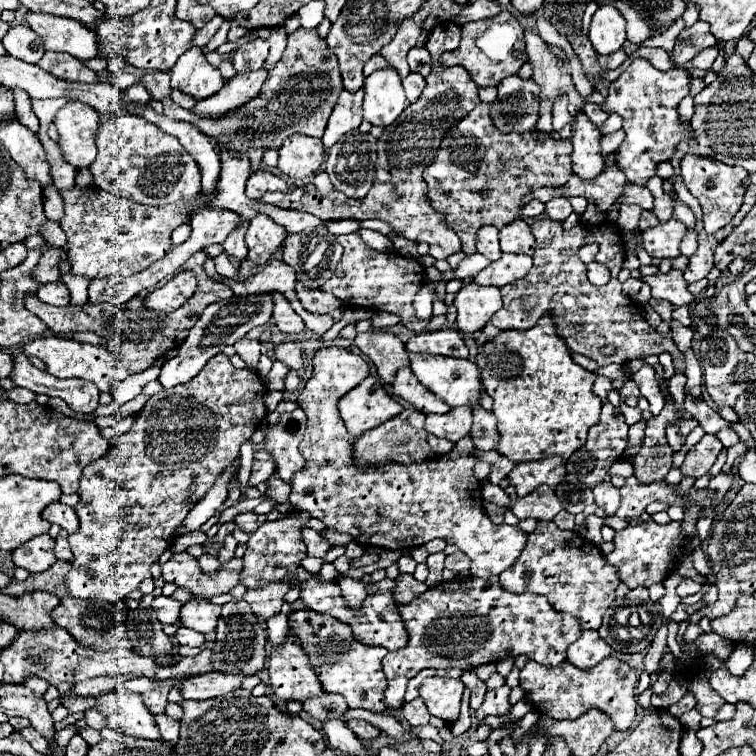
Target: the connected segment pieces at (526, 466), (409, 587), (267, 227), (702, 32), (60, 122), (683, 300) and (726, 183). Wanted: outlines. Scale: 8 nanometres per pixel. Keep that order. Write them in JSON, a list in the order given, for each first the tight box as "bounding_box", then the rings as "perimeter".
[{"bounding_box":[508,457,566,497],"perimeter":[[[548,457],[532,463],[518,463],[516,469],[508,475],[508,479],[510,485],[516,487],[516,495],[524,497],[526,493],[532,493],[540,485],[556,489],[564,475],[566,475],[564,461],[560,457]]]},{"bounding_box":[392,575,428,607],"perimeter":[[[398,575],[394,579],[394,589],[392,589],[396,607],[414,601],[414,597],[420,597],[426,589],[428,585],[424,581],[416,581],[414,575]]]},{"bounding_box":[246,215,286,265],"perimeter":[[[268,215],[254,217],[246,231],[248,259],[258,265],[268,263],[274,257],[274,253],[280,249],[284,233],[286,233],[286,229],[278,223],[274,223]]]},{"bounding_box":[672,21,718,63],"perimeter":[[[696,21],[692,27],[686,27],[680,33],[680,39],[676,41],[676,47],[672,49],[672,61],[674,63],[688,63],[702,49],[714,47],[716,43],[718,43],[718,39],[710,33],[710,25]]]},{"bounding_box":[54,101,100,169],"perimeter":[[[70,101],[66,103],[54,117],[54,125],[58,129],[58,145],[64,151],[64,157],[76,169],[90,167],[96,159],[96,131],[100,127],[98,113],[82,103]]]},{"bounding_box":[642,271,694,307],"perimeter":[[[668,271],[668,273],[656,273],[652,277],[642,277],[652,287],[652,297],[666,299],[674,307],[690,305],[694,301],[692,293],[688,291],[688,283],[684,281],[680,271]]]},{"bounding_box":[680,155,750,233],"perimeter":[[[684,155],[680,165],[682,165],[682,177],[688,183],[690,193],[702,205],[703,224],[706,233],[716,233],[726,223],[730,223],[730,219],[738,213],[738,209],[742,205],[744,191],[750,183],[748,173],[742,167],[730,167],[726,163],[718,163],[716,159],[702,157],[702,155]]]}]

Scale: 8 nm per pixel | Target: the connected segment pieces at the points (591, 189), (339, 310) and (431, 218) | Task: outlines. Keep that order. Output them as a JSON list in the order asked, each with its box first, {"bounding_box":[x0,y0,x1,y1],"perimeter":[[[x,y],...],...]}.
[{"bounding_box":[522,155,630,211],"perimeter":[[[610,155],[606,159],[606,171],[600,173],[598,177],[594,177],[593,180],[582,180],[573,173],[566,183],[566,187],[536,189],[528,197],[524,197],[522,203],[528,203],[530,199],[538,199],[538,201],[546,203],[554,197],[583,196],[588,197],[590,201],[594,201],[602,211],[608,211],[612,201],[618,197],[618,193],[622,193],[630,185],[630,181],[624,177],[624,173],[620,169],[616,169],[616,165],[612,165],[612,163],[614,163],[614,159]]]},{"bounding_box":[296,281,344,321],"perimeter":[[[296,281],[296,295],[302,301],[302,307],[312,313],[328,313],[336,321],[344,313],[344,301],[338,301],[334,295],[326,295],[320,289],[308,289],[302,285],[302,281]]]},{"bounding_box":[260,21,480,259],"perimeter":[[[444,21],[432,29],[426,41],[426,49],[432,55],[432,71],[426,77],[426,87],[418,97],[418,101],[402,111],[402,117],[398,117],[394,125],[384,127],[384,133],[378,139],[378,163],[374,183],[364,199],[350,199],[338,189],[332,189],[328,195],[320,195],[320,191],[312,183],[308,183],[286,193],[282,191],[266,193],[260,201],[272,203],[282,209],[306,211],[320,217],[322,221],[380,219],[386,221],[402,237],[416,243],[420,241],[428,243],[430,255],[434,259],[446,259],[450,253],[460,251],[458,235],[446,225],[446,215],[430,205],[430,199],[426,195],[426,181],[422,179],[422,173],[426,165],[434,161],[434,151],[440,147],[446,131],[450,131],[450,127],[454,127],[462,117],[466,117],[466,113],[470,113],[474,105],[480,105],[478,85],[472,81],[470,73],[464,67],[446,69],[438,65],[438,55],[456,49],[458,43],[460,43],[460,25]]]}]

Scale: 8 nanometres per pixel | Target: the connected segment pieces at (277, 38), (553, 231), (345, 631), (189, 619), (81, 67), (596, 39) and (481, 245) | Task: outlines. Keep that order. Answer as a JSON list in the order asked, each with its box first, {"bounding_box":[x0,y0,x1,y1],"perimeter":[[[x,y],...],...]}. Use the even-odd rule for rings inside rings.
[{"bounding_box":[264,27,288,69],"perimeter":[[[274,27],[270,31],[272,31],[270,39],[268,39],[270,41],[270,55],[268,55],[266,63],[264,63],[264,69],[268,69],[276,59],[282,57],[282,53],[286,49],[286,37],[288,37],[288,33],[286,33],[284,27]]]},{"bounding_box":[490,219,684,373],"perimeter":[[[536,219],[532,223],[532,233],[536,237],[536,253],[534,253],[534,267],[530,269],[530,273],[522,279],[518,279],[516,283],[504,285],[502,291],[502,299],[504,299],[504,307],[492,315],[490,323],[496,325],[498,329],[530,329],[532,325],[536,325],[536,321],[544,315],[550,313],[554,317],[554,323],[558,327],[558,335],[566,339],[568,347],[572,353],[582,353],[590,359],[596,359],[598,365],[608,365],[608,363],[628,363],[634,357],[648,357],[648,355],[660,355],[664,351],[668,351],[674,357],[674,365],[678,373],[684,373],[684,357],[678,351],[676,343],[672,341],[672,337],[660,337],[642,317],[640,307],[636,307],[624,293],[622,293],[622,283],[616,279],[618,271],[622,269],[624,263],[624,241],[622,235],[618,231],[618,227],[614,223],[598,223],[598,225],[574,225],[572,229],[564,229],[560,221],[552,221],[552,219]],[[584,243],[598,243],[600,251],[596,255],[596,261],[606,265],[612,273],[610,283],[602,285],[602,287],[594,287],[588,277],[586,277],[586,265],[578,259],[576,251],[584,245]],[[612,345],[614,347],[614,355],[602,355],[602,347]]]},{"bounding_box":[288,609,388,713],"perimeter":[[[310,609],[290,613],[288,627],[290,627],[290,633],[300,639],[302,649],[306,651],[312,663],[312,669],[316,671],[324,691],[344,695],[350,708],[368,709],[372,713],[386,711],[384,693],[388,687],[388,681],[382,673],[382,659],[388,653],[388,649],[360,643],[354,637],[350,625]]]},{"bounding_box":[180,599,220,633],"perimeter":[[[192,599],[180,609],[180,623],[188,629],[210,633],[216,631],[220,617],[220,605],[212,605],[208,599]]]},{"bounding_box":[38,51,100,83],"perimeter":[[[46,51],[44,57],[40,59],[38,67],[42,67],[44,71],[48,71],[54,77],[64,79],[64,81],[82,81],[82,83],[98,83],[100,81],[98,73],[94,73],[80,59],[70,57],[68,53]]]},{"bounding_box":[590,5,626,55],"perimeter":[[[602,5],[590,21],[590,43],[598,55],[614,53],[626,41],[626,21],[612,5]]]},{"bounding_box":[476,225,502,261],"perimeter":[[[484,225],[476,235],[476,251],[486,255],[490,261],[498,261],[502,257],[502,249],[498,245],[498,229]]]}]

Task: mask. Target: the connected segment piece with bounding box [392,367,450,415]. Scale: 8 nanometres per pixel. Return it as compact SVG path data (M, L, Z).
M402 367L396 373L396 379L392 383L392 393L402 397L404 401L408 401L412 407L416 407L418 411L422 411L424 415L430 413L446 413L450 411L450 407L440 399L434 397L434 393L430 393L412 373L410 367Z

